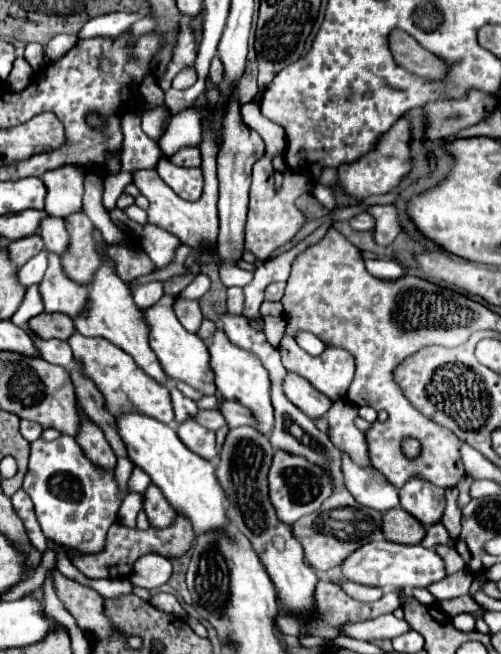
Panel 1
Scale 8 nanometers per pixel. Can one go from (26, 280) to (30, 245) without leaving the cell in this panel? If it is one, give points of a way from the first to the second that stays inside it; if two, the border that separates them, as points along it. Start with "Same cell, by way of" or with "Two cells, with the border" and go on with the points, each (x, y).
Two cells, with the border (18, 269), (21, 269), (31, 258), (33, 258), (33, 256), (36, 256), (37, 254), (39, 254), (39, 252), (46, 250)

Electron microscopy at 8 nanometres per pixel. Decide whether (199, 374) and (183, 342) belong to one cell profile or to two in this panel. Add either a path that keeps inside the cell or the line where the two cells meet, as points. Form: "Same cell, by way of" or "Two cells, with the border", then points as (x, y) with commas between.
Same cell, by way of (190, 358)

